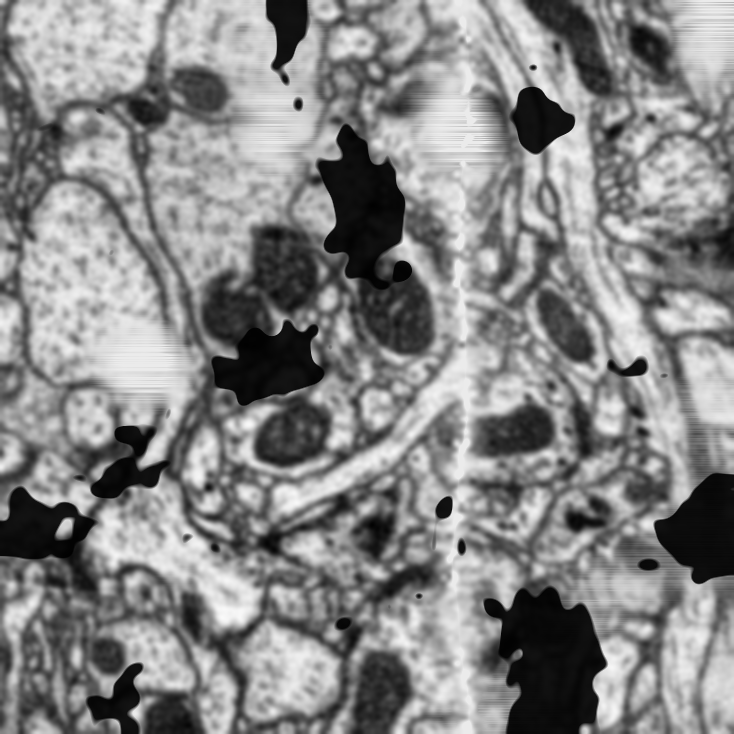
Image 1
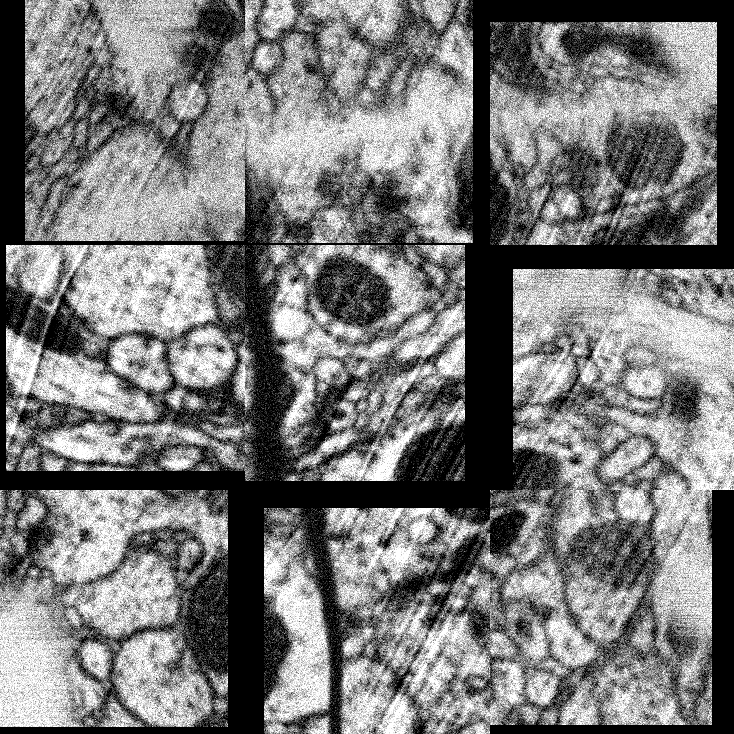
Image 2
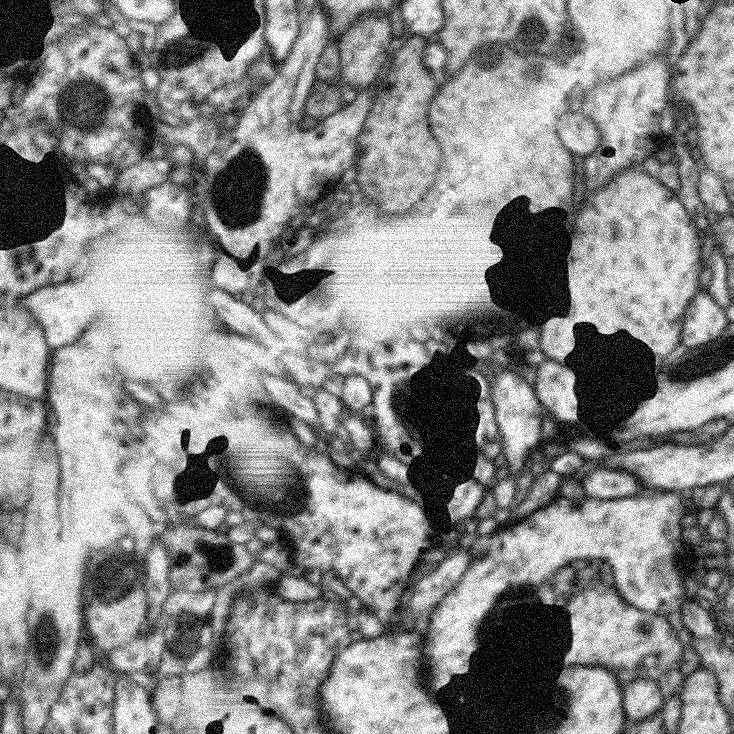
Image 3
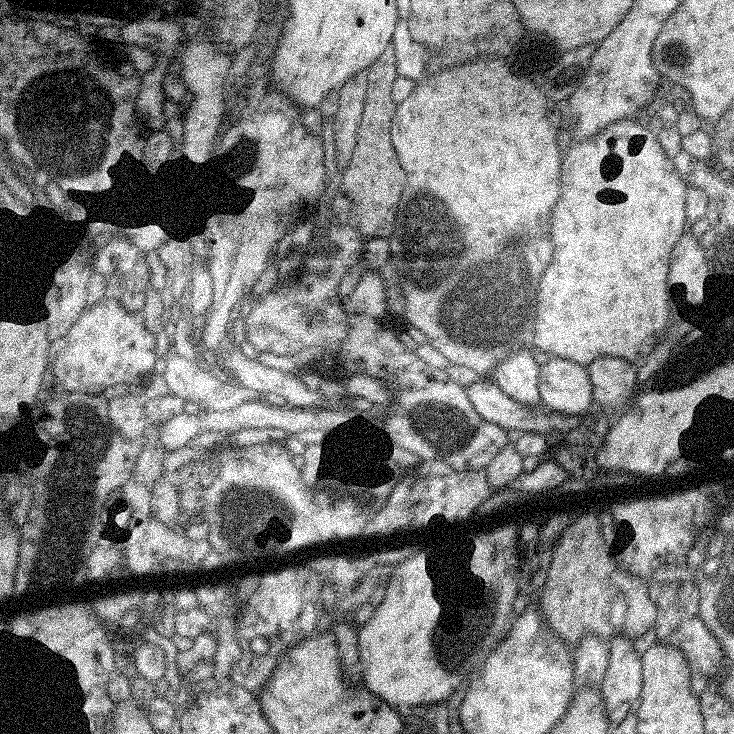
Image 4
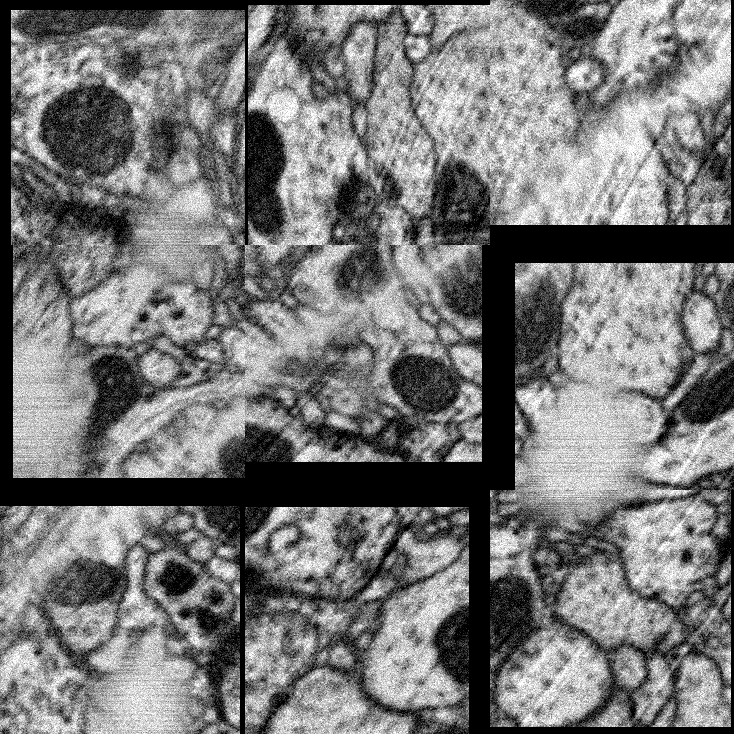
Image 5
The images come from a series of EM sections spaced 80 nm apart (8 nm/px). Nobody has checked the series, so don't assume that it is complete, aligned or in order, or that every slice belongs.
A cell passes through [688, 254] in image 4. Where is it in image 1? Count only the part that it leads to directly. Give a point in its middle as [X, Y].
[2, 334]

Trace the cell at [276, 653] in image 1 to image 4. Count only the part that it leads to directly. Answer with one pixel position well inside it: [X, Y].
[315, 717]

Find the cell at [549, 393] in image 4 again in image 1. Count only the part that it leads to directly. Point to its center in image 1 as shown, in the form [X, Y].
[137, 414]

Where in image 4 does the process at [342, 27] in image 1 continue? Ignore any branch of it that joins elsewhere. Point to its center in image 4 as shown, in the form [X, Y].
[409, 58]

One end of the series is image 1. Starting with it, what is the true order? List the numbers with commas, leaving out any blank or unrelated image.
1, 3, 2, 5, 4

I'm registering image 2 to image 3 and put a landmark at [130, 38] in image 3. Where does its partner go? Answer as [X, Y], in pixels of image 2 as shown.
[585, 83]

